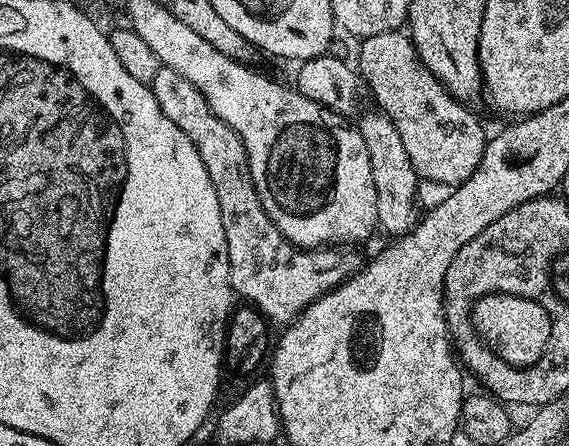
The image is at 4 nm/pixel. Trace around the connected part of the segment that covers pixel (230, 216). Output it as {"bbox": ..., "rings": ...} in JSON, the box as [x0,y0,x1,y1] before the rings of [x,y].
{"bbox":[149,67,364,326],"rings":[[[162,67],[149,86],[156,102],[160,102],[160,110],[164,110],[164,114],[172,118],[172,122],[176,122],[180,130],[184,130],[192,146],[196,146],[196,154],[200,154],[200,162],[204,162],[204,170],[208,170],[208,178],[212,178],[212,190],[216,190],[216,202],[220,202],[220,218],[224,222],[224,238],[228,242],[230,285],[234,287],[235,293],[241,299],[242,296],[246,299],[243,301],[247,305],[257,308],[267,321],[274,323],[275,320],[276,323],[282,324],[281,326],[286,326],[297,320],[310,304],[316,302],[326,292],[331,292],[339,284],[343,284],[349,276],[353,276],[362,268],[364,258],[360,253],[354,252],[358,250],[353,247],[323,246],[313,250],[295,248],[292,241],[284,238],[284,234],[280,234],[272,218],[268,218],[256,194],[244,142],[239,138],[238,132],[232,130],[232,126],[228,126],[214,113],[204,94],[200,94],[200,90],[196,90],[196,86],[188,82],[188,78],[176,74],[176,70]]]}

